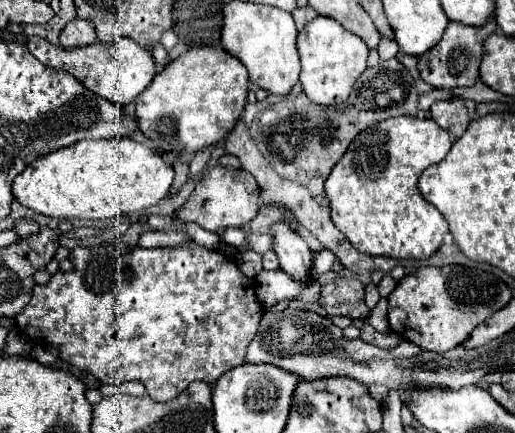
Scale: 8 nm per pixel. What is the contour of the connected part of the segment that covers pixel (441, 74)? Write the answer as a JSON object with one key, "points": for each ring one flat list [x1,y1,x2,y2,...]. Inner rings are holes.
{"points":[[490,21,490,25,484,25,482,29,474,29,462,23,448,23,442,41,432,47,428,53,424,53,418,59,418,71,422,81,426,81,432,87,442,89,456,89,456,87,472,87,480,79,480,61,482,61,482,43,488,39,490,33,496,31,496,23]]}

